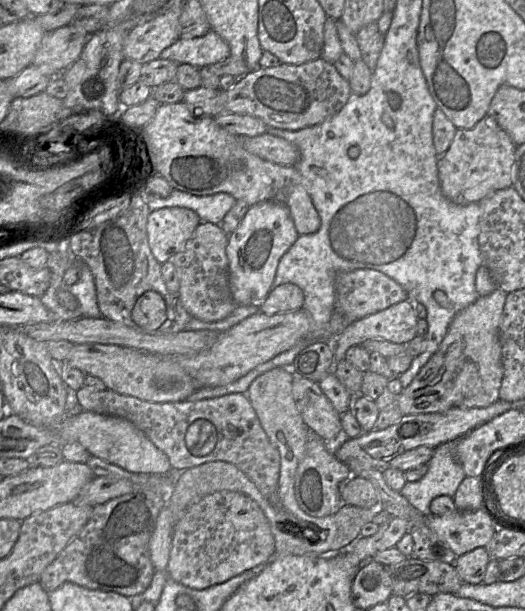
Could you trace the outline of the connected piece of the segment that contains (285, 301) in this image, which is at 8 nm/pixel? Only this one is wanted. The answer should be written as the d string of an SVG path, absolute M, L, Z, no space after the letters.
M293 283L281 284L270 291L260 305L260 311L266 315L296 311L303 308L304 293Z

